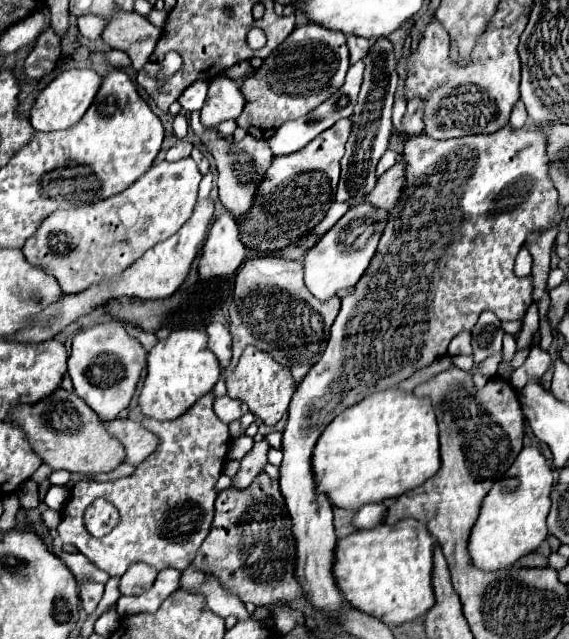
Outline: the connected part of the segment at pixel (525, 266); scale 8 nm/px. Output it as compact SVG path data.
M523 246L519 256L517 256L517 262L515 262L515 274L527 276L531 272L532 263L533 260L529 250L527 250L527 246Z

